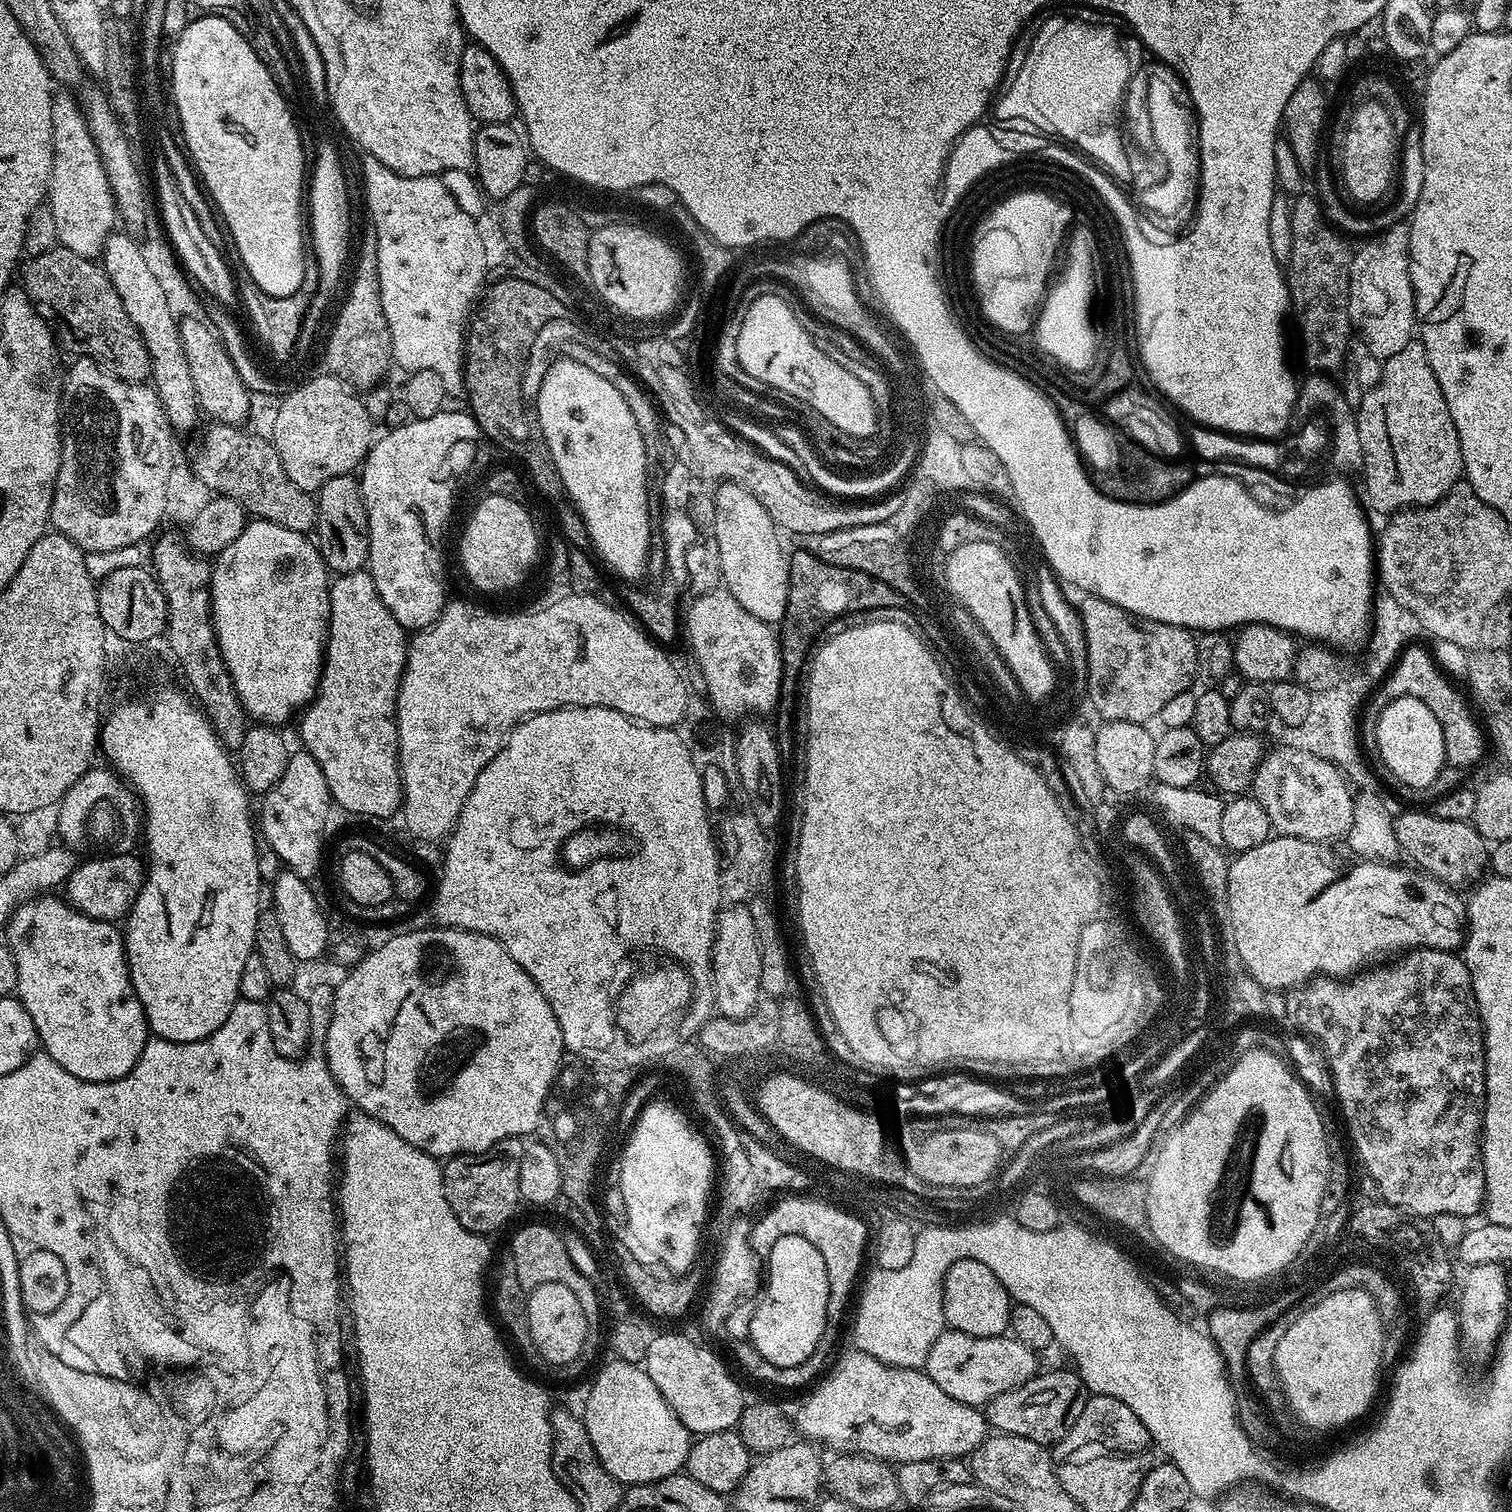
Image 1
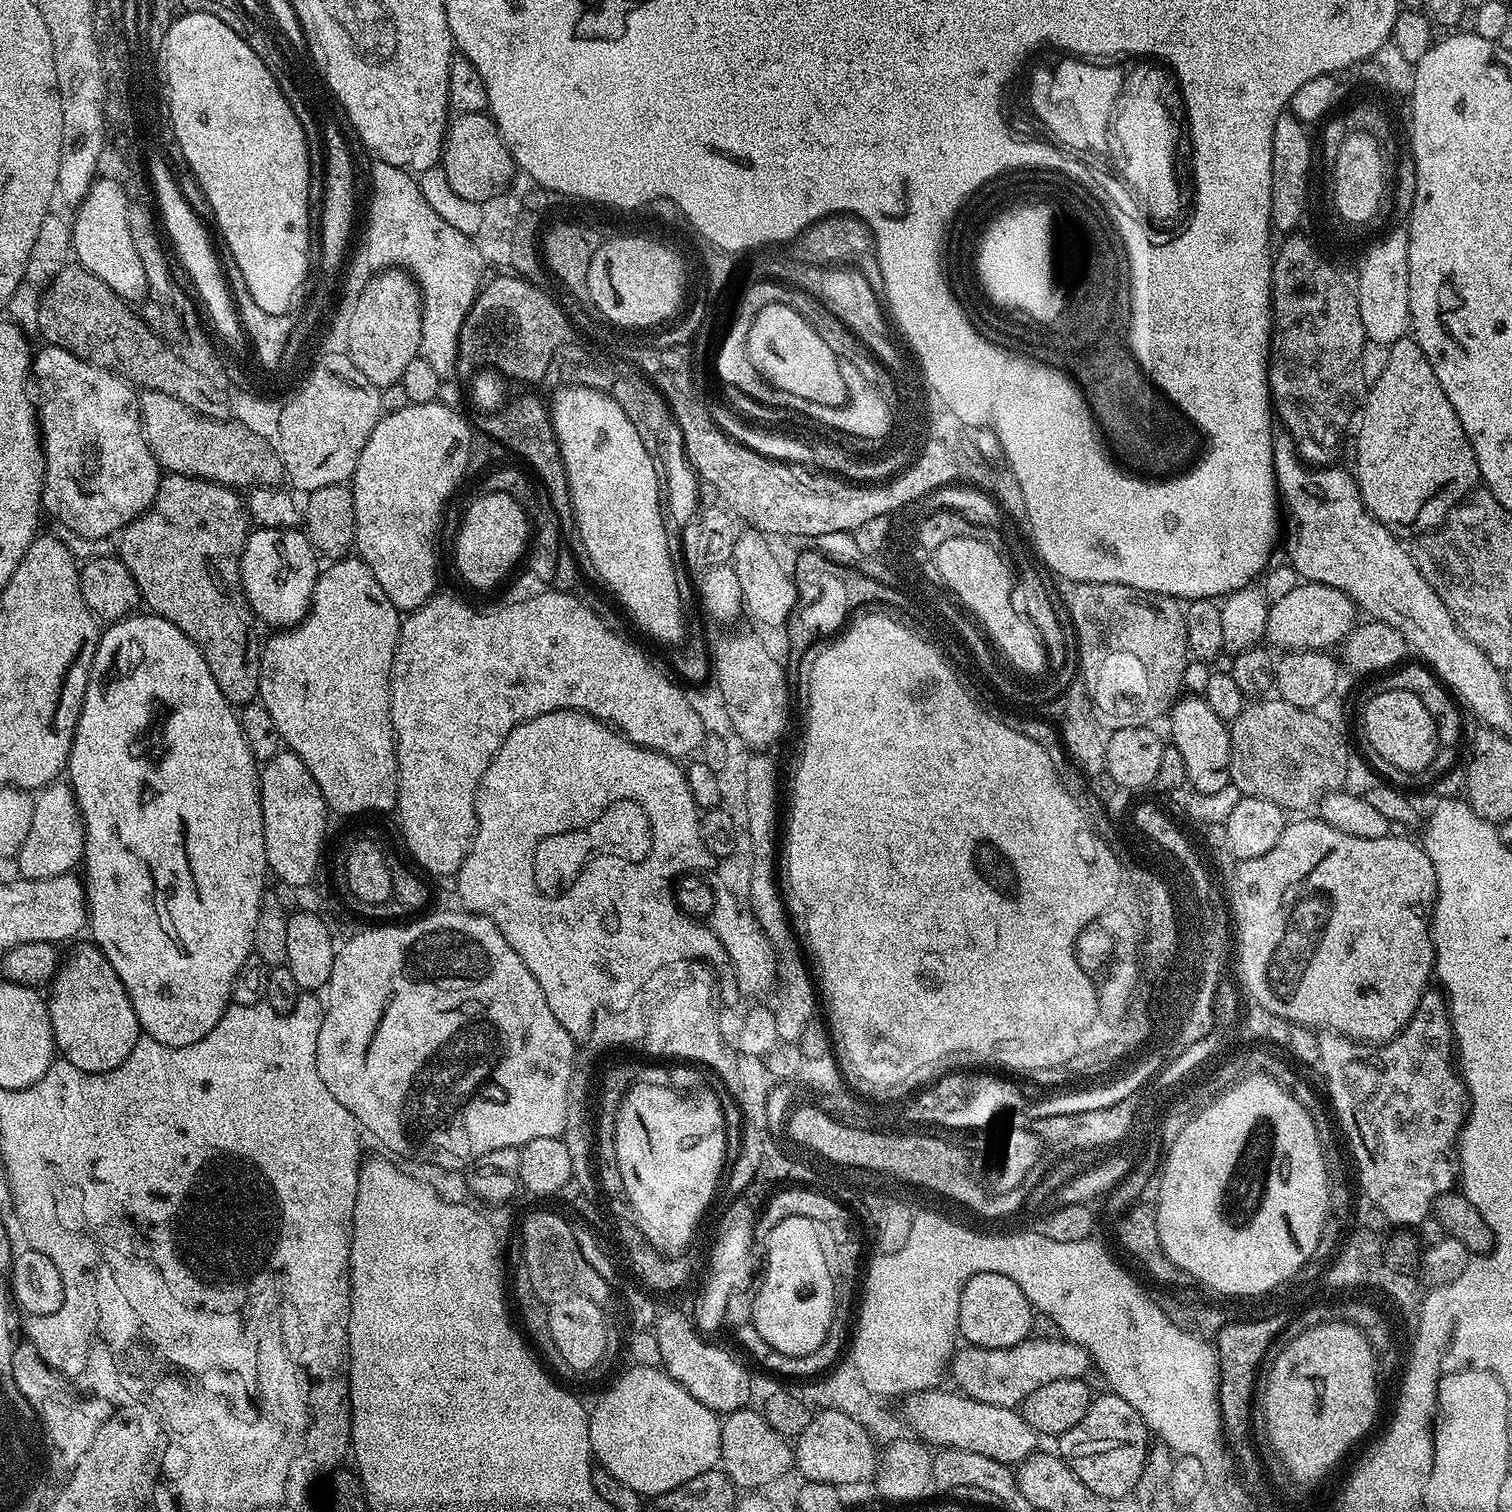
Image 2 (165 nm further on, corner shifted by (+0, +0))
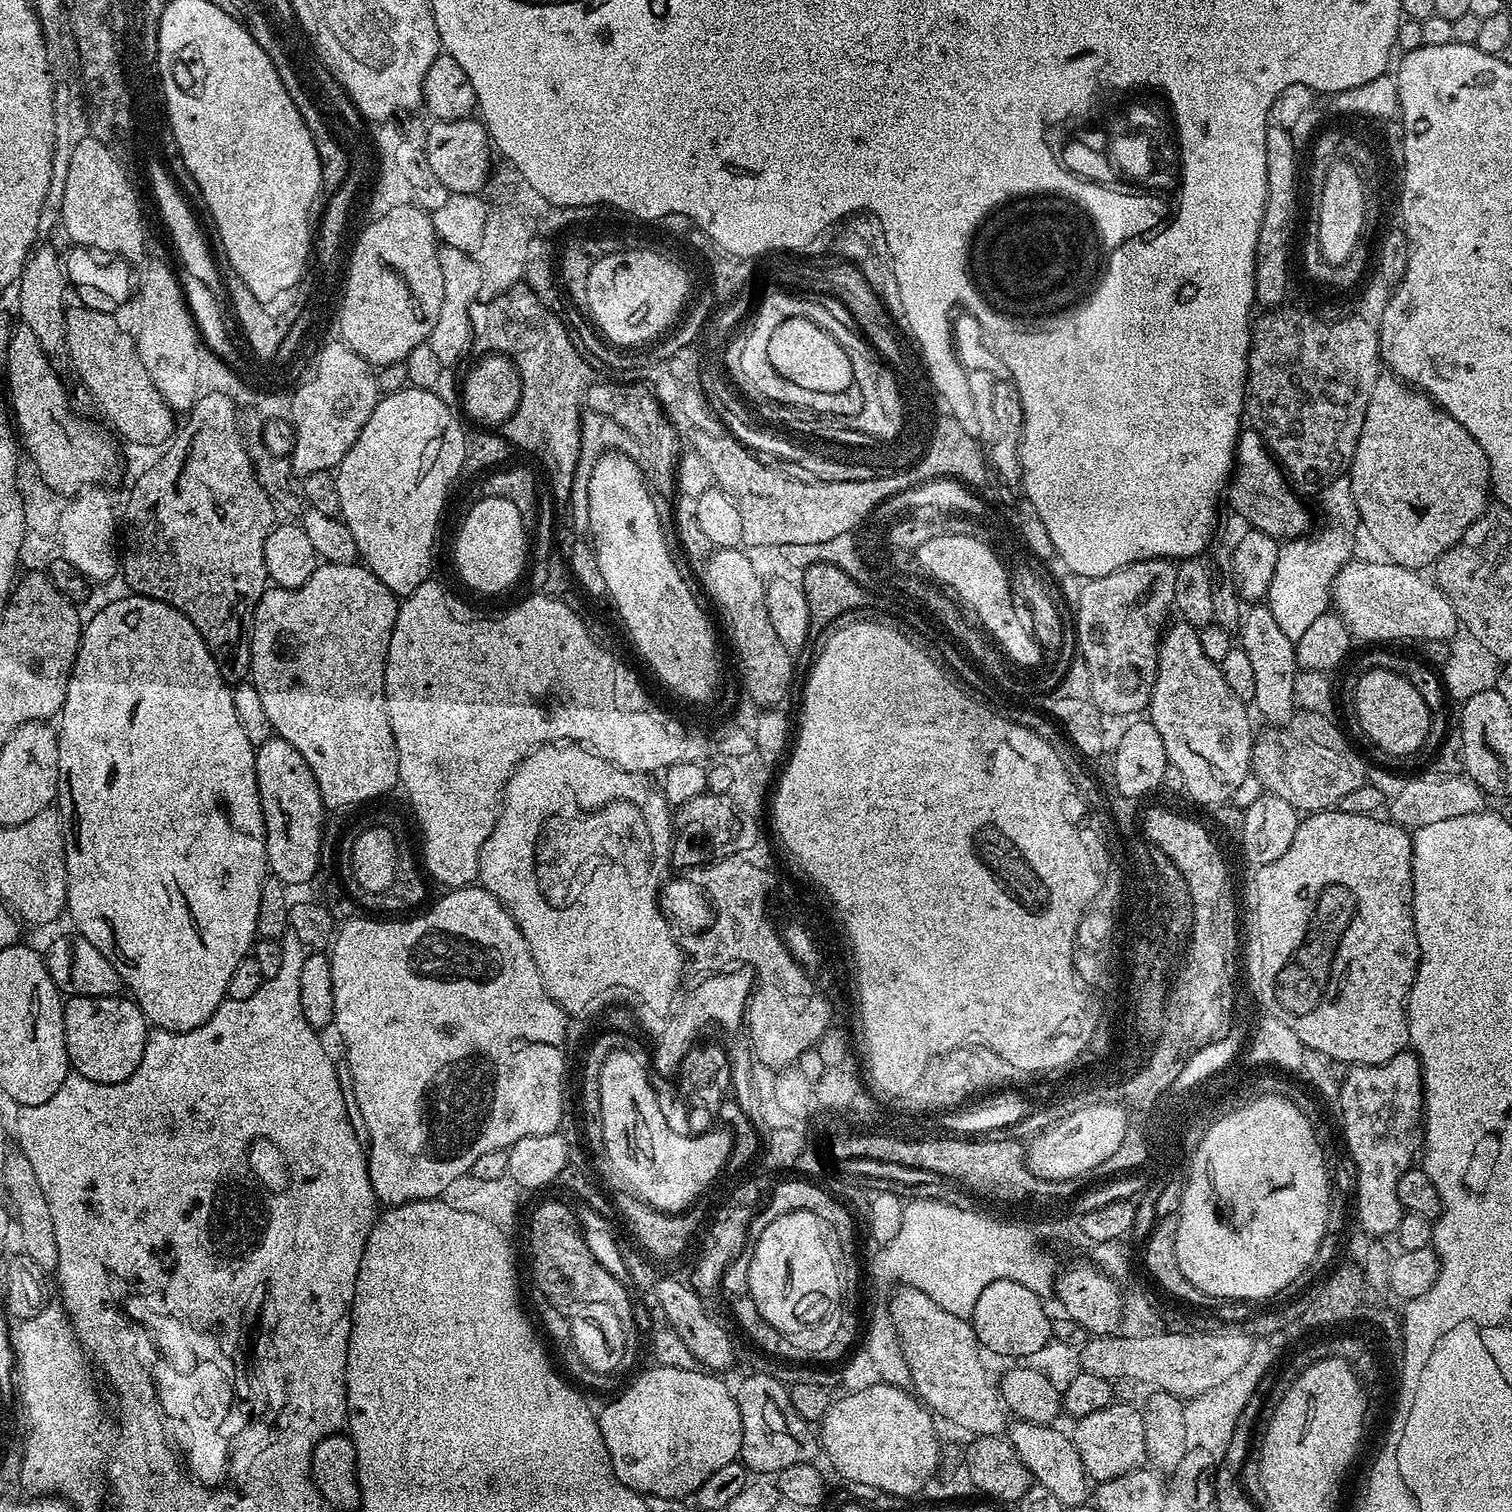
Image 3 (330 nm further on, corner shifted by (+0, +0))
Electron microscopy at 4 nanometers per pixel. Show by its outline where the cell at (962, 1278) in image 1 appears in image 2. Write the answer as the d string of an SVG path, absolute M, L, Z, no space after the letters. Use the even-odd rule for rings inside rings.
M982 1273L974 1274L966 1282L958 1302L958 1322L960 1323L959 1335L964 1336L969 1345L978 1348L1009 1348L1018 1346L1018 1342L1029 1339L1033 1335L1032 1317L1034 1309L1027 1300L1026 1294L1019 1288L1017 1282L1012 1282L1006 1274Z

